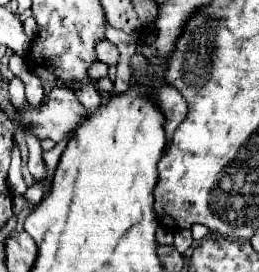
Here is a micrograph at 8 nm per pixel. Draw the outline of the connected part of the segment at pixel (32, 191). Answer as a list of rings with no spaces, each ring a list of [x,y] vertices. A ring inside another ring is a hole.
[[[44,181],[34,182],[32,187],[29,187],[25,192],[25,196],[28,201],[31,202],[32,205],[37,205],[42,200],[45,192],[44,192]]]

